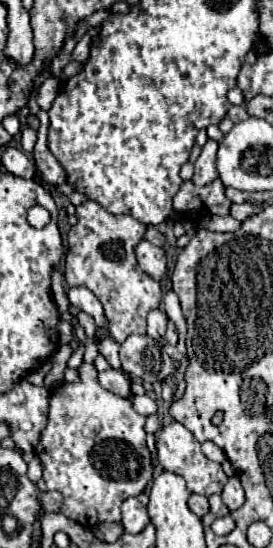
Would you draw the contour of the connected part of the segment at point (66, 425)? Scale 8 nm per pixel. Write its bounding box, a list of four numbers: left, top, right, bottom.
[35,362,153,528]

